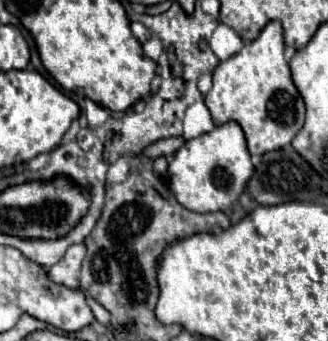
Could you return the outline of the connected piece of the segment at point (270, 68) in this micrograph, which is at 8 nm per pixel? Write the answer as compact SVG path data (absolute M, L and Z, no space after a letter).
M276 20L268 22L256 40L220 62L214 70L214 86L204 100L216 126L230 120L242 126L250 154L266 154L288 146L304 124L304 102L284 60L282 24Z

